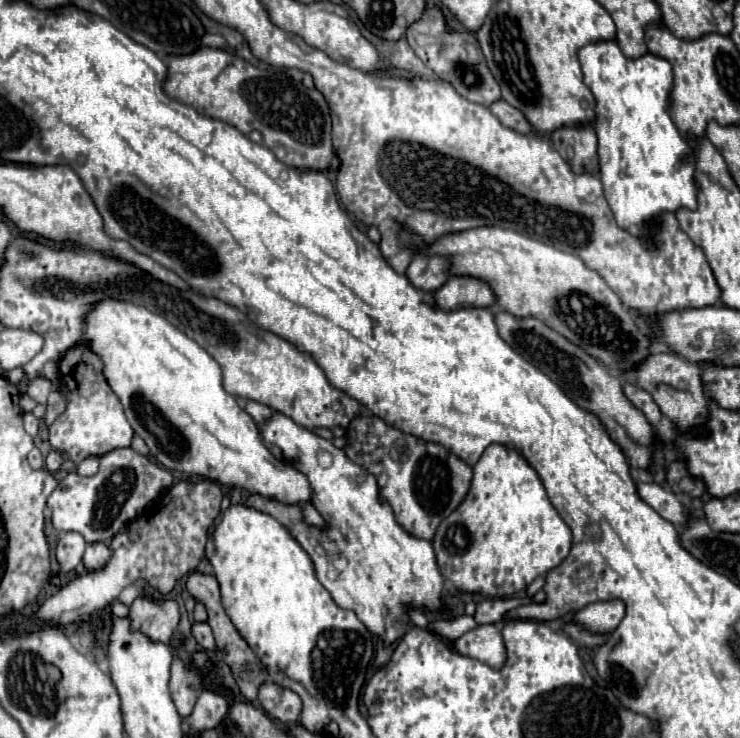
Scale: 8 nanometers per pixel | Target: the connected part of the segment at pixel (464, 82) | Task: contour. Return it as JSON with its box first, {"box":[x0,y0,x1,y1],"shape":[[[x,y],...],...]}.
{"box":[406,6,500,106],"shape":[[[440,6],[426,8],[424,16],[420,16],[420,20],[416,20],[416,24],[408,26],[406,40],[412,46],[412,50],[416,52],[416,56],[428,68],[432,68],[442,80],[448,80],[456,88],[456,92],[460,96],[464,96],[466,100],[482,104],[482,106],[490,106],[492,102],[500,100],[500,86],[496,84],[494,76],[490,74],[490,70],[486,66],[486,60],[484,60],[484,54],[480,52],[480,44],[478,44],[476,36],[466,30],[448,28],[446,16]]]}

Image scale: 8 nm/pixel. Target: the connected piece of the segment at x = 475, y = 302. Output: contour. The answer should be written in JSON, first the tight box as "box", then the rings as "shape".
{"box":[434,276,494,308],"shape":[[[448,276],[444,286],[434,292],[438,308],[486,308],[494,302],[494,292],[482,280],[470,276]]]}

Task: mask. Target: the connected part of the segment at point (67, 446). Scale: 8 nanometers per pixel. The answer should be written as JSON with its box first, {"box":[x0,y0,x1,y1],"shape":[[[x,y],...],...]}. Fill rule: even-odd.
{"box":[48,342,134,464],"shape":[[[86,342],[72,346],[58,362],[58,368],[72,366],[74,390],[66,390],[66,410],[48,428],[48,442],[54,450],[64,452],[74,464],[80,464],[88,456],[102,456],[114,448],[126,448],[132,442],[134,430],[124,416],[120,398],[112,392],[104,378],[104,362],[90,350]]]}

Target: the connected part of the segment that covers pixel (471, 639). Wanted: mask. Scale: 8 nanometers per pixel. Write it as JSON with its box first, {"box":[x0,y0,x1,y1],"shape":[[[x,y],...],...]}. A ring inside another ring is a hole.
{"box":[454,624,506,670],"shape":[[[482,624],[482,626],[462,634],[454,642],[454,648],[462,656],[476,658],[496,670],[500,670],[506,660],[504,640],[500,636],[500,630],[494,624]]]}

